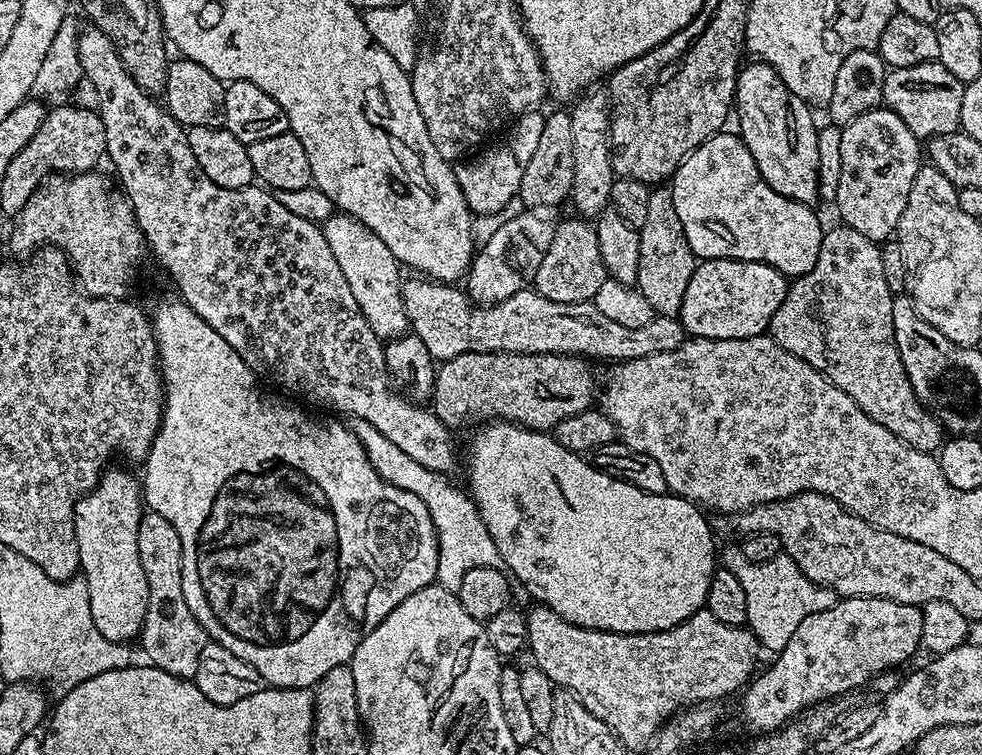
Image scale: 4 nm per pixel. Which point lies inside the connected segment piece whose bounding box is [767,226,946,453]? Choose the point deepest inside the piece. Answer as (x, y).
(837, 317)

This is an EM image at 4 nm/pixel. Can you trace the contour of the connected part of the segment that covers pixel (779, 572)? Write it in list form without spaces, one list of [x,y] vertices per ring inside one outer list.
[[[732,546],[725,552],[723,549],[718,560],[723,568],[734,574],[734,578],[738,578],[746,594],[746,627],[756,637],[757,645],[769,654],[781,652],[786,642],[790,642],[790,634],[798,630],[802,618],[810,618],[810,614],[818,614],[818,610],[830,610],[838,599],[836,593],[826,586],[810,582],[810,578],[798,570],[796,563],[783,554],[770,558],[770,562],[751,564],[742,558],[739,546]]]

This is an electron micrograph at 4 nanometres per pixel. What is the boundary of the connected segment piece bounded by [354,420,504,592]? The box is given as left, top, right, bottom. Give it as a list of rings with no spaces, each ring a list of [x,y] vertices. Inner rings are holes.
[[[364,420],[355,421],[354,431],[362,442],[374,470],[378,470],[382,479],[398,486],[398,490],[410,490],[410,494],[416,494],[418,498],[422,498],[422,502],[426,502],[426,510],[430,510],[430,518],[434,522],[438,538],[438,570],[435,583],[441,584],[446,590],[456,592],[458,586],[462,586],[462,577],[469,570],[474,570],[478,566],[504,568],[502,554],[498,554],[498,546],[494,546],[494,538],[490,538],[490,530],[486,530],[486,522],[482,522],[476,503],[467,491],[454,493],[452,500],[436,500],[440,496],[442,480],[437,472],[426,470],[426,466],[414,462],[414,458],[398,450],[398,446],[390,442],[390,438],[374,430],[374,426],[370,426]]]

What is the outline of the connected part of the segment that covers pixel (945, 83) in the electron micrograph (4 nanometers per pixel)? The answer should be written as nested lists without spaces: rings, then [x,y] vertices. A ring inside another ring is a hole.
[[[940,63],[893,68],[884,73],[883,107],[890,109],[910,130],[917,140],[927,142],[933,136],[949,136],[960,131],[962,94],[964,84],[946,66]]]

